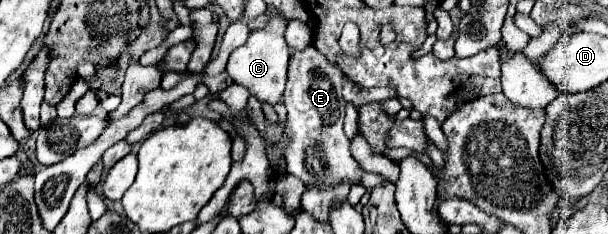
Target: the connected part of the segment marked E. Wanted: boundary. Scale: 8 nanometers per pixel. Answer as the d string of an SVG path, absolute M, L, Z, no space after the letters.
M309 46L307 50L295 50L291 54L289 78L287 78L285 96L283 96L285 108L287 108L285 134L289 136L289 144L283 148L283 156L287 160L287 172L297 176L305 184L321 184L321 188L327 186L325 182L341 182L341 180L349 180L351 184L357 184L357 180L361 180L367 190L377 188L383 184L383 178L379 174L363 172L349 152L349 138L343 132L343 116L345 116L345 104L347 104L341 96L343 78L345 74L341 72L341 68L337 68L335 64L329 64L313 46Z

